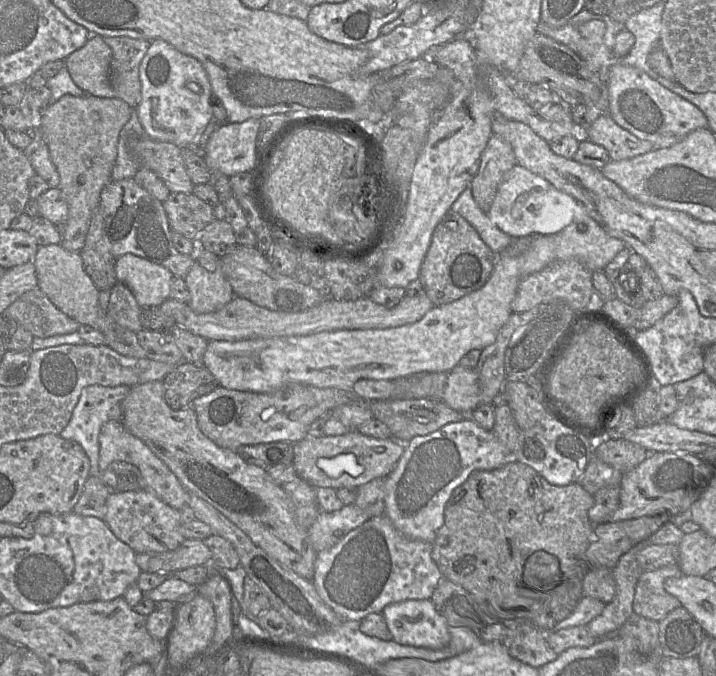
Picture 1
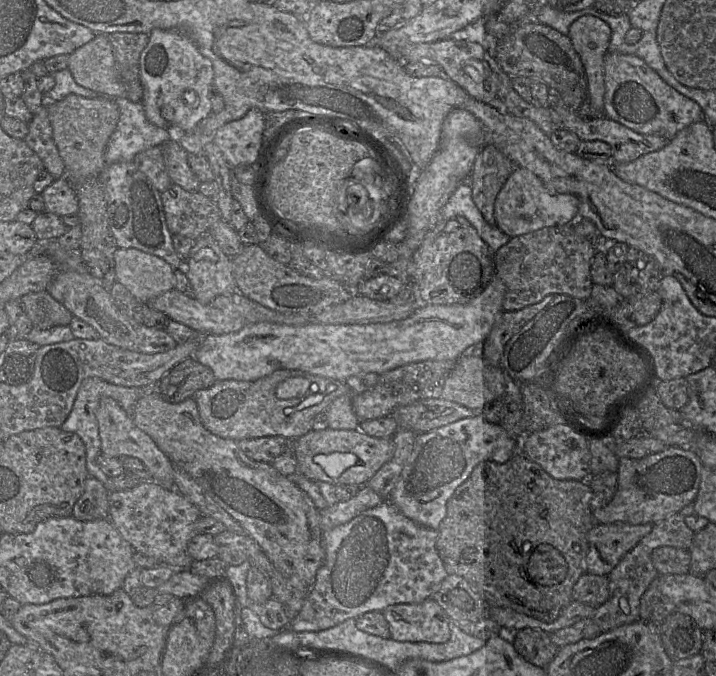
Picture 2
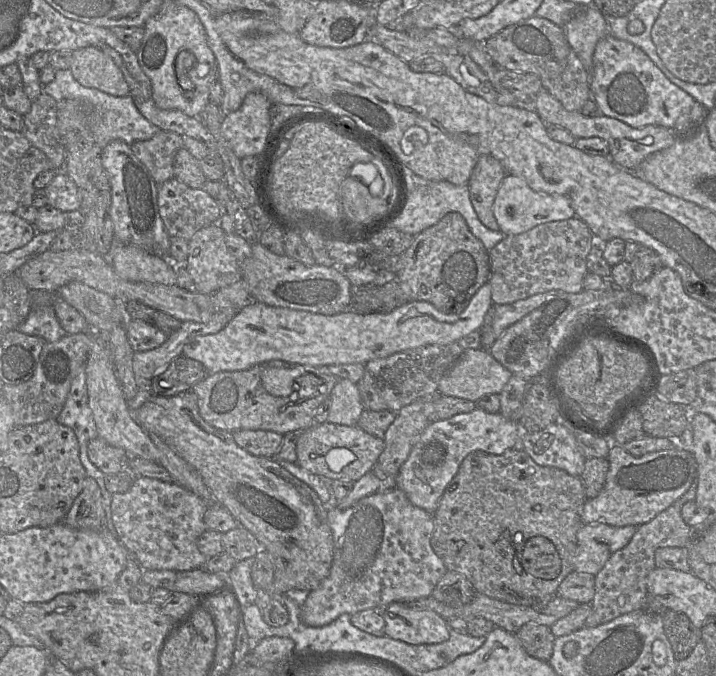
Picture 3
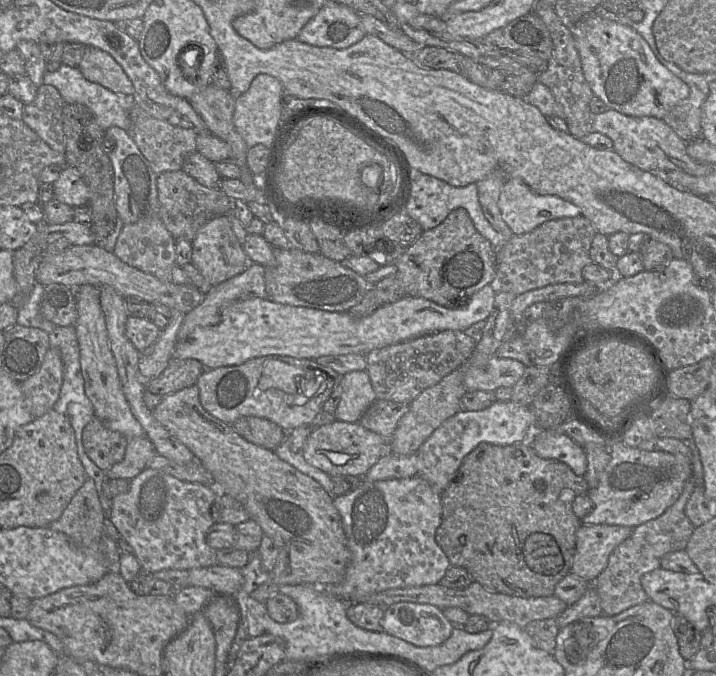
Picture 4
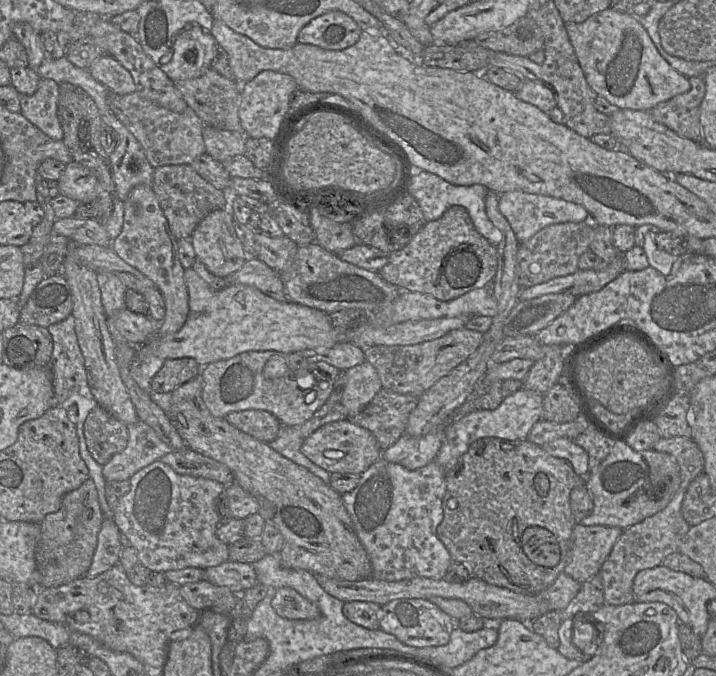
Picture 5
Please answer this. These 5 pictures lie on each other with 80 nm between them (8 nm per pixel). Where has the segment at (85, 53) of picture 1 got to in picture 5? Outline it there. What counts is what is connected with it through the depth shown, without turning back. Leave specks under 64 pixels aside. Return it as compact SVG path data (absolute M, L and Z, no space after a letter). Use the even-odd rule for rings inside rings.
M110 55L100 57L85 70L112 93L126 95L136 91L131 73Z

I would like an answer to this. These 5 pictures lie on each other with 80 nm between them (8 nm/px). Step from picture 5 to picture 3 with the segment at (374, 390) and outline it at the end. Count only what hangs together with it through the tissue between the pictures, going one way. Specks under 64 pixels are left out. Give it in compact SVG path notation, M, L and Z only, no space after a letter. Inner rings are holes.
M338 379L330 397L327 422L353 426L365 410L357 383L348 379Z

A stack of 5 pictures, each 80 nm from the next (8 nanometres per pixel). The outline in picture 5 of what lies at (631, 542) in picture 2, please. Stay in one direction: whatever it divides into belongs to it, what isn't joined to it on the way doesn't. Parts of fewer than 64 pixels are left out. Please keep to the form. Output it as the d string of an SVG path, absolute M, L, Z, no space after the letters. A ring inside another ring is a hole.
M577 522L573 527L571 554L564 573L580 584L599 573L622 531L618 527L586 526Z

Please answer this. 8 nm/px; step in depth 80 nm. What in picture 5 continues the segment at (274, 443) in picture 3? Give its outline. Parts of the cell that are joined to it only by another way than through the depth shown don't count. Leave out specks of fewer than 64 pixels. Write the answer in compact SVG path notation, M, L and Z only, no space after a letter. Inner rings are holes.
M258 409L233 411L226 415L225 420L265 443L270 443L277 438L282 425L272 413Z

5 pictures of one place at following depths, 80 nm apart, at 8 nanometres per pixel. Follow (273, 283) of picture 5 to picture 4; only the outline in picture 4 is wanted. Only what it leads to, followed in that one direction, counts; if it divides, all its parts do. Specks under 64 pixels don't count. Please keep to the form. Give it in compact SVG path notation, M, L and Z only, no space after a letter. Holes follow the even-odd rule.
M250 262L242 273L212 286L202 303L184 316L177 342L198 327L217 325L223 310L229 305L249 298L267 297L266 269L261 264Z

